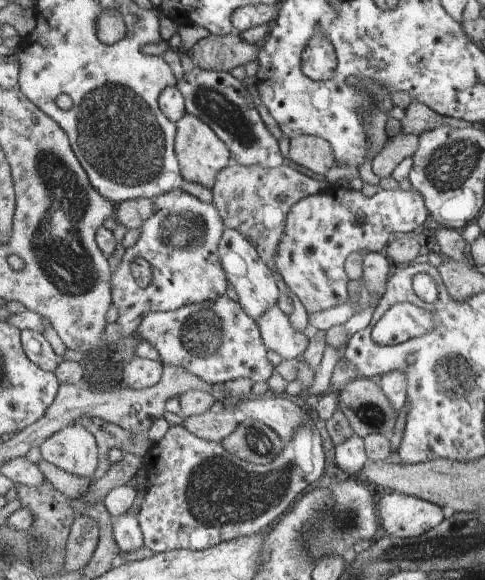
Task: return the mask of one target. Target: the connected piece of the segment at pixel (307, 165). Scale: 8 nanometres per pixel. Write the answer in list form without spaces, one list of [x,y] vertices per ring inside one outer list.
[[[303,135],[290,140],[287,157],[306,172],[322,179],[337,164],[336,152],[329,140],[315,135]]]

